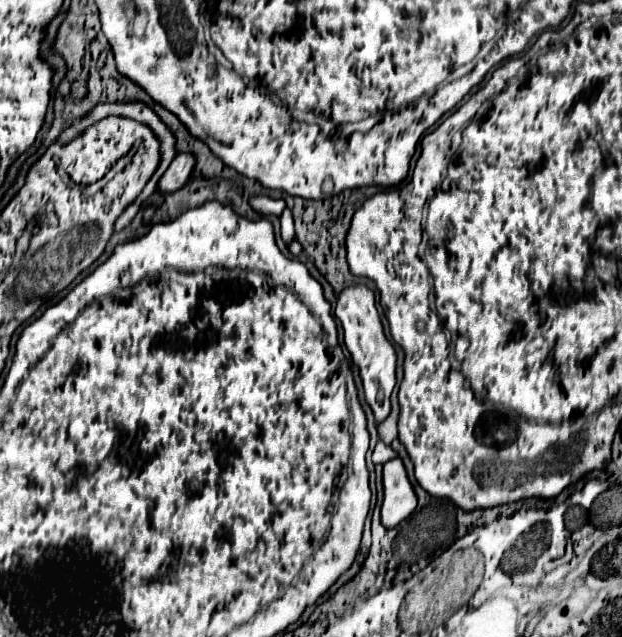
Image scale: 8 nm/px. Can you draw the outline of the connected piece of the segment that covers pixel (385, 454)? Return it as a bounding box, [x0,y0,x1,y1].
[371,442,397,464]

